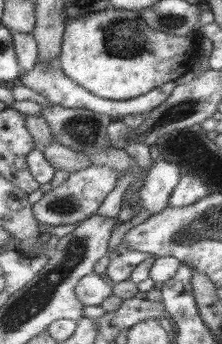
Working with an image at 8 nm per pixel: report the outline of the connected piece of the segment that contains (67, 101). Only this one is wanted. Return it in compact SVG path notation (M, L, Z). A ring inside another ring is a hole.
M36 61L33 67L24 74L20 75L17 82L26 88L30 88L44 96L48 102L52 105L62 105L63 107L73 109L86 109L98 114L105 114L111 118L120 118L125 114L135 113L135 112L145 112L151 111L155 108L158 103L161 103L164 99L167 99L171 95L172 89L174 88L174 81L168 81L162 83L159 87L151 88L146 94L141 94L134 98L128 100L108 100L105 98L100 98L99 96L93 95L88 92L85 88L78 86L73 80L70 80L60 69L55 61Z

